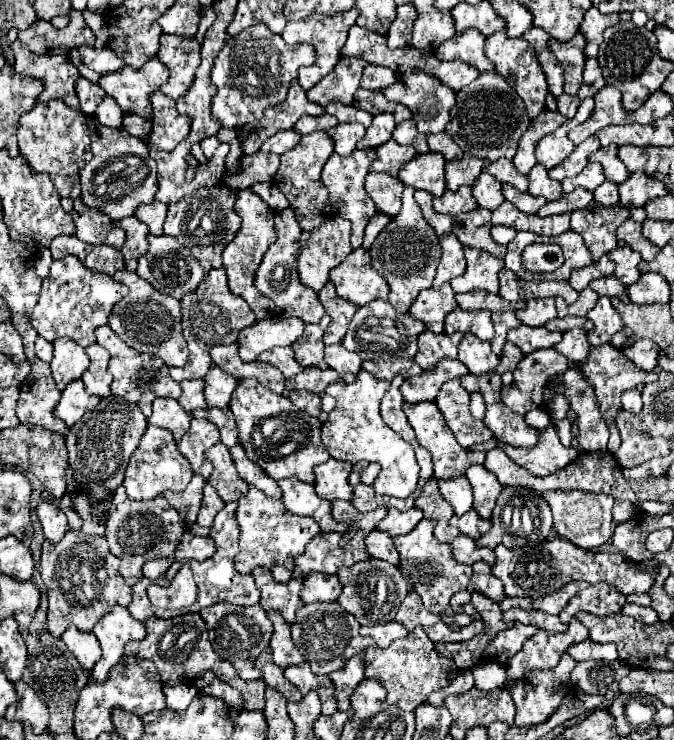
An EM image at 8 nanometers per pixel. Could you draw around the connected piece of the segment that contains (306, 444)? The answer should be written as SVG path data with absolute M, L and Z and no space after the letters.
M254 378L240 380L230 400L232 414L238 424L238 438L250 460L254 460L274 480L298 478L302 482L314 482L314 466L330 458L328 450L320 442L320 422L310 414L298 410L288 398L268 390Z

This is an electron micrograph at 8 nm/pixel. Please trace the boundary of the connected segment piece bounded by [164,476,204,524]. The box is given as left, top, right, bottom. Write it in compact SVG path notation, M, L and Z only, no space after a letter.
M194 476L192 482L186 486L186 490L178 494L164 492L164 498L168 500L168 504L172 504L172 508L178 510L184 524L192 524L198 516L200 502L202 502L202 486L204 486L204 478Z

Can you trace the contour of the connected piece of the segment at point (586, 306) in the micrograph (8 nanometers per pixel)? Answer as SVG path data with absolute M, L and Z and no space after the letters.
M584 288L580 292L580 298L574 302L574 304L566 304L564 298L556 296L556 310L558 310L558 316L564 318L564 316L586 316L588 310L594 308L598 296L592 288Z

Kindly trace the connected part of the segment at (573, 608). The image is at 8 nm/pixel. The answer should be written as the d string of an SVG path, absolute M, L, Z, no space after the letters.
M594 584L594 586L588 586L584 592L576 594L568 602L564 612L560 612L560 620L564 624L568 624L572 620L572 616L580 610L596 614L596 616L608 616L608 614L621 612L624 604L626 604L624 594L620 594L618 590L614 590L608 584Z

